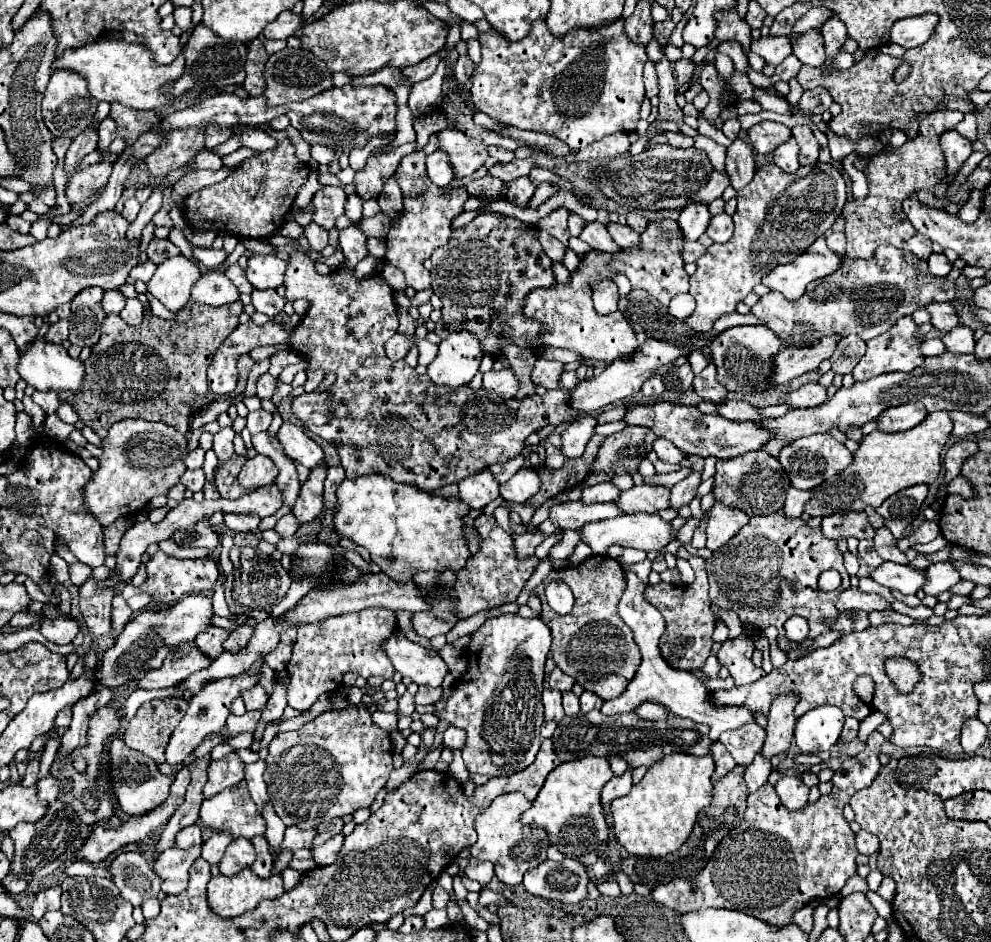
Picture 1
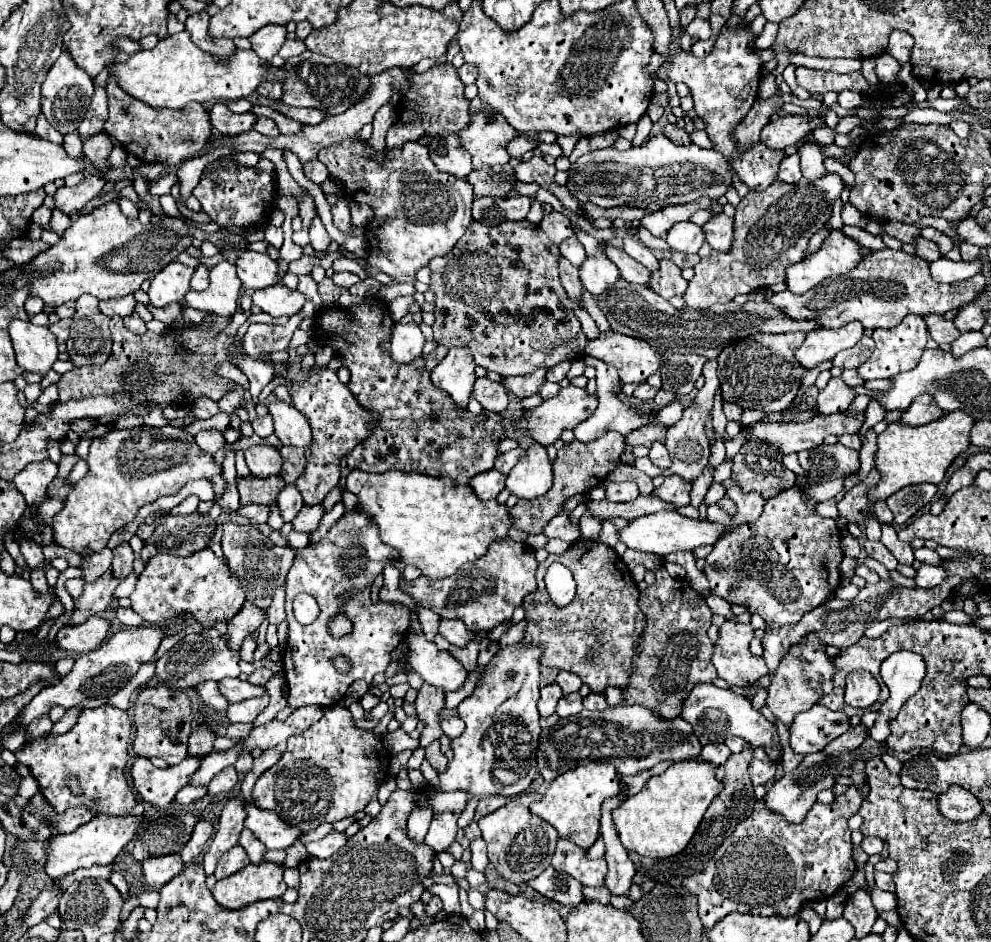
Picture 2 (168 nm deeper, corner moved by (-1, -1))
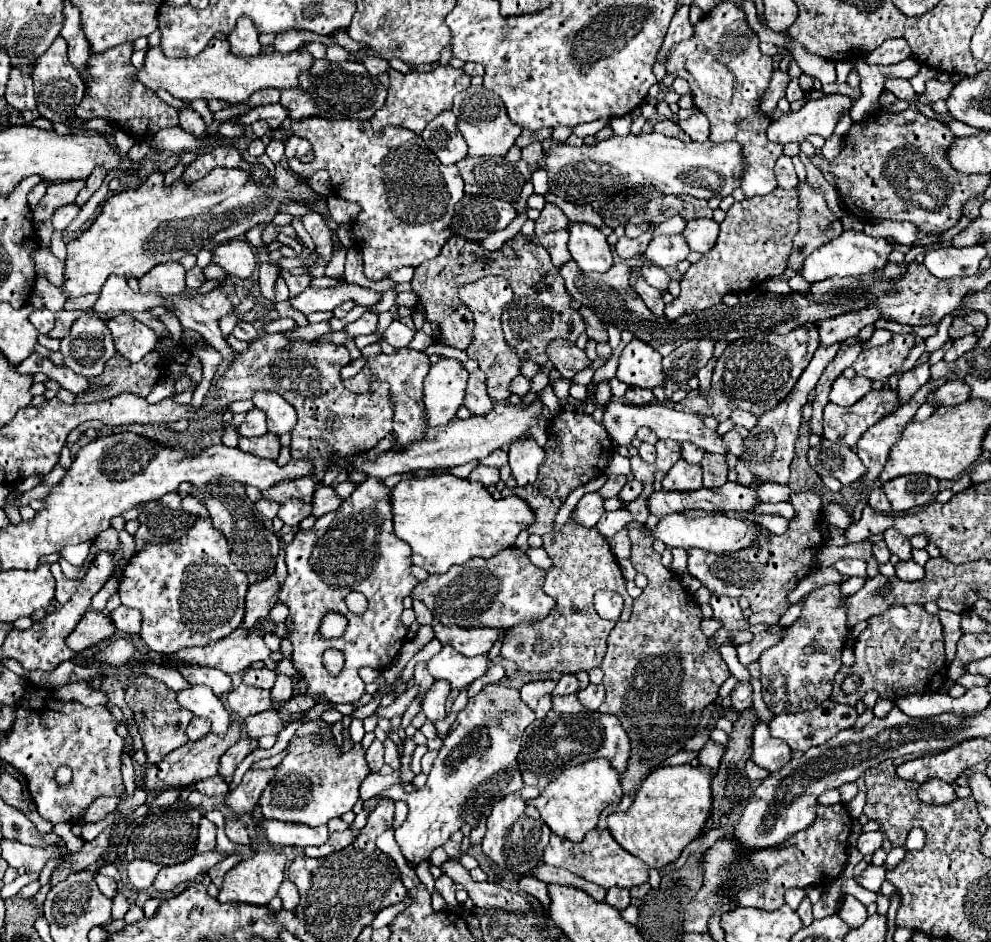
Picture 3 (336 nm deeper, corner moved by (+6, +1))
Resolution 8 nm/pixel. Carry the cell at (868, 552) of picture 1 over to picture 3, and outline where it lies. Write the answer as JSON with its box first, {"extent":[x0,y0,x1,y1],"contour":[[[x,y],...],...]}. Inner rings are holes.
{"extent":[873,541,891,565],"contour":[[[883,541],[873,543],[873,557],[875,557],[875,561],[877,561],[879,565],[883,565],[883,563],[887,563],[887,561],[889,561],[891,553],[889,553],[889,549],[887,549],[887,545],[885,545]]]}

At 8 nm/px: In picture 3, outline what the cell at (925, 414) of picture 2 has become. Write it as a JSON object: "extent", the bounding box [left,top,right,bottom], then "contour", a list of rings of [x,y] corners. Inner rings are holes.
{"extent":[927,381,969,407],"contour":[[[953,381],[953,383],[945,383],[943,387],[935,389],[935,393],[931,393],[931,397],[927,397],[929,403],[935,403],[939,407],[949,407],[949,405],[959,405],[963,401],[969,399],[969,389],[963,381]]]}

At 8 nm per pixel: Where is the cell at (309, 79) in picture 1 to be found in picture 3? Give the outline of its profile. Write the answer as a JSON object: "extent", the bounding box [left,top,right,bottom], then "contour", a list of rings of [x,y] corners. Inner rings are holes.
{"extent":[279,59,387,121],"contour":[[[315,59],[315,65],[299,77],[299,89],[283,89],[279,103],[289,111],[291,121],[307,117],[327,119],[371,119],[375,111],[385,105],[387,89],[361,63],[333,63],[329,59]]]}

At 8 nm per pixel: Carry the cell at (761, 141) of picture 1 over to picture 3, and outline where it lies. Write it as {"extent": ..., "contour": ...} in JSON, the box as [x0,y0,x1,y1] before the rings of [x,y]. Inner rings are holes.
{"extent":[767,95,851,143],"contour":[[[827,95],[817,101],[807,101],[799,111],[791,111],[773,119],[767,127],[767,139],[773,143],[789,143],[789,141],[805,141],[807,135],[821,135],[829,139],[843,111],[851,109],[851,99],[845,95]]]}

